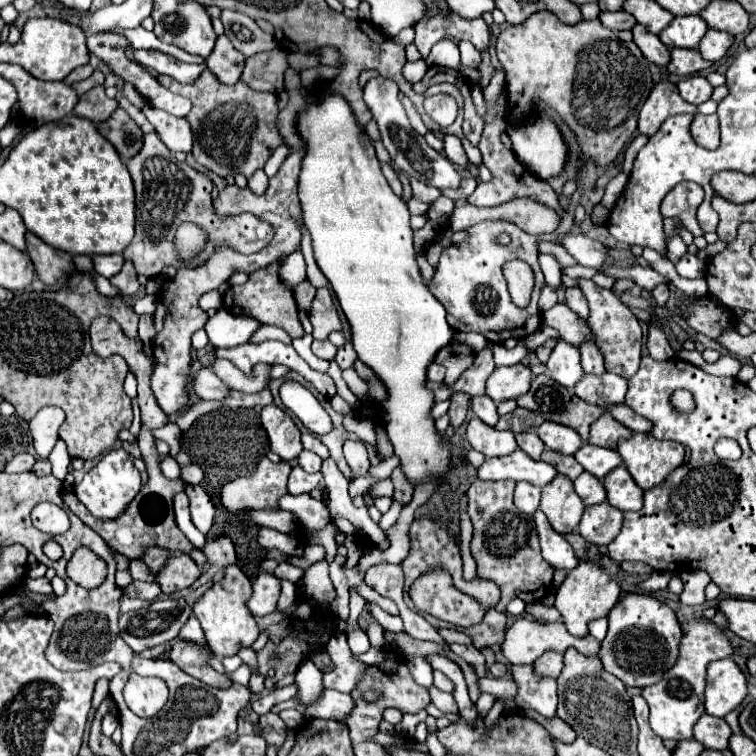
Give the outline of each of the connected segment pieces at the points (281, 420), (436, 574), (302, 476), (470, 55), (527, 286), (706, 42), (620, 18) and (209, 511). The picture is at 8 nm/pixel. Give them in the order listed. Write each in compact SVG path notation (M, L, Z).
M267 405L261 411L261 423L269 435L271 451L277 453L283 461L295 461L299 457L301 447L301 433L291 421L291 417L279 409L277 405Z
M437 567L433 571L427 571L423 573L419 579L415 579L415 583L411 585L409 589L409 595L411 595L411 601L415 603L415 607L419 611L425 611L437 619L443 619L451 625L457 625L457 627L471 627L471 625L477 625L485 613L487 613L487 607L481 605L477 599L465 595L463 591L459 591L453 581L451 581L451 575L447 575L449 571L443 569L443 567Z
M295 465L291 469L289 475L289 493L291 495L301 495L301 493L309 493L311 489L315 489L319 485L319 473L307 473L303 471L299 465Z
M459 43L461 51L461 63L469 67L477 67L481 63L481 53L471 45L471 43Z
M509 261L503 267L507 285L509 285L509 295L517 307L523 309L530 302L533 291L533 271L527 263L523 261Z
M709 29L705 33L705 37L701 39L701 43L699 43L699 53L701 53L703 59L715 63L715 61L719 61L727 53L727 49L731 45L733 45L733 35Z
M615 11L615 13L599 13L599 21L611 29L611 31L621 31L621 29L631 29L637 21L633 15L627 11Z
M187 485L185 493L191 499L191 519L193 519L193 525L201 533L207 533L211 529L211 525L213 525L213 515L215 515L215 507L213 507L209 495L199 485Z

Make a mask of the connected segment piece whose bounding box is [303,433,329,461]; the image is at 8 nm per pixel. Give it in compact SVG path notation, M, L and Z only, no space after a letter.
M305 433L305 435L303 435L303 447L315 451L323 461L329 459L329 451L327 451L327 447L323 447L323 443L321 443L315 435L311 435L311 433Z

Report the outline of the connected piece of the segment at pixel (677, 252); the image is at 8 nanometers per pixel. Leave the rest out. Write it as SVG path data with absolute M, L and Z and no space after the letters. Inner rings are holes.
M674 235L667 241L669 260L676 263L685 253L687 246L678 235Z

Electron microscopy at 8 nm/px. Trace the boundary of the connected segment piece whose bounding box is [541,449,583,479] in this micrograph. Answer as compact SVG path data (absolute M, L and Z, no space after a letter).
M545 449L543 455L541 455L541 459L545 463L553 465L559 473L567 475L569 479L575 479L575 477L579 477L583 473L583 467L577 463L577 459L573 455L561 455L561 453L555 453L551 449Z

